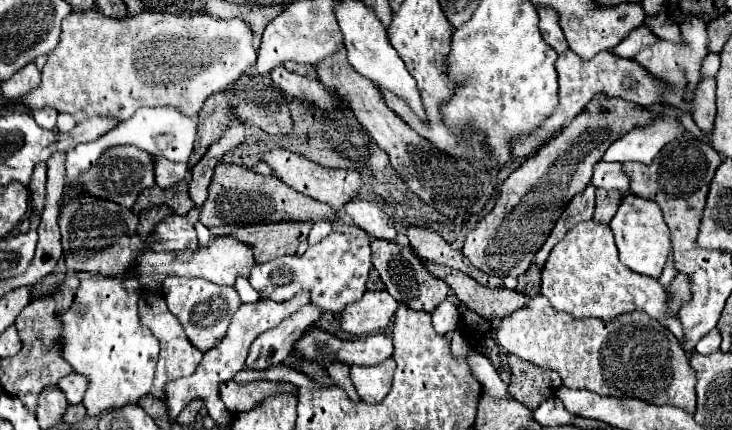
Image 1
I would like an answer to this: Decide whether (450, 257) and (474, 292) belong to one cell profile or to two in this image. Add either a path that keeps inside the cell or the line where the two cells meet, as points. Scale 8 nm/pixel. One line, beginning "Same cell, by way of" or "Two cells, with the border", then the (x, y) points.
Two cells, with the border (426, 262), (449, 266), (454, 268), (454, 270), (465, 272), (480, 282), (482, 286), (487, 286), (488, 288), (503, 286)

